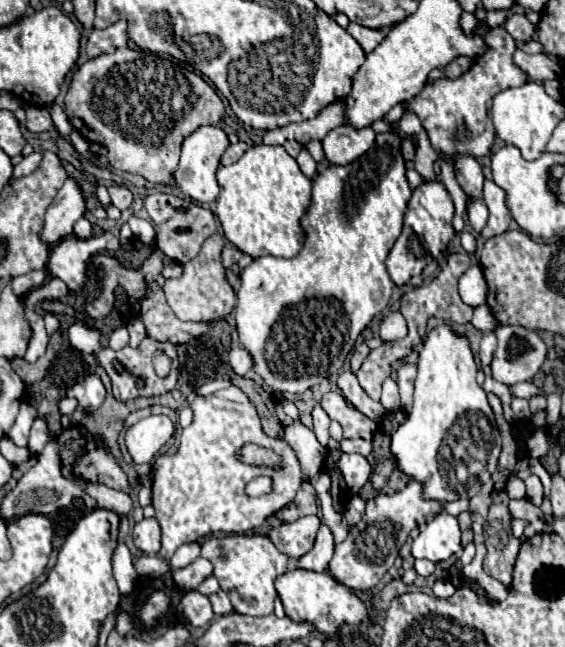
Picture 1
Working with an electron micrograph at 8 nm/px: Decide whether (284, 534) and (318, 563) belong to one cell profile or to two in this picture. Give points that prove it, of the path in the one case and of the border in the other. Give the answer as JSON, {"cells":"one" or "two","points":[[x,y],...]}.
{"cells":"two","points":[[294,564],[303,555],[305,555],[305,553],[308,553],[314,547],[317,538],[318,528],[321,528],[322,522]]}

